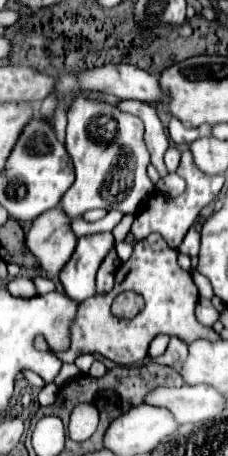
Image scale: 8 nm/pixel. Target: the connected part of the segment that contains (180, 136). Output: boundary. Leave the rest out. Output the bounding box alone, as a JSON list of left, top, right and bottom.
[168,118,212,140]

